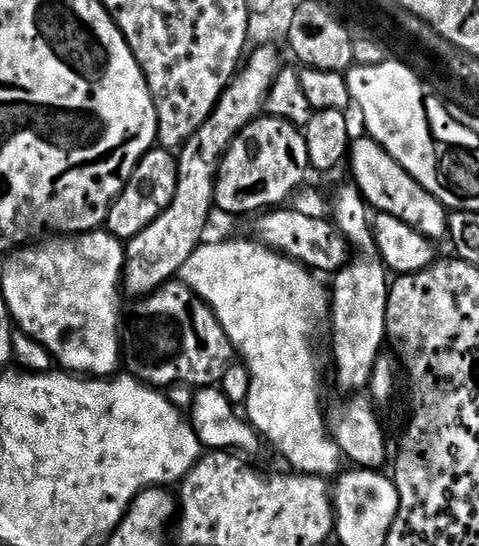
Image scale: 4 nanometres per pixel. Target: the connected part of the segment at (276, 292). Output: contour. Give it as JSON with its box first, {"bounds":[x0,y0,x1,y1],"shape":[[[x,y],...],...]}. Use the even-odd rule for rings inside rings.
{"bounds":[178,240,336,474],"shape":[[[227,240],[224,244],[210,244],[204,242],[185,262],[185,266],[180,270],[178,279],[189,285],[210,308],[214,308],[225,334],[229,334],[231,343],[235,346],[235,351],[241,357],[242,363],[246,364],[251,375],[250,396],[245,405],[245,416],[248,421],[259,420],[260,429],[268,428],[264,431],[264,439],[267,439],[275,446],[276,450],[292,464],[294,471],[299,474],[323,474],[331,464],[331,452],[336,451],[335,441],[329,435],[329,428],[319,424],[323,420],[323,408],[319,405],[319,356],[315,353],[315,335],[319,332],[319,320],[326,321],[331,315],[332,297],[327,296],[327,288],[322,284],[320,277],[306,268],[303,264],[298,264],[296,260],[290,260],[287,256],[282,256],[280,252],[275,252],[266,243],[258,244],[255,240]]]}

